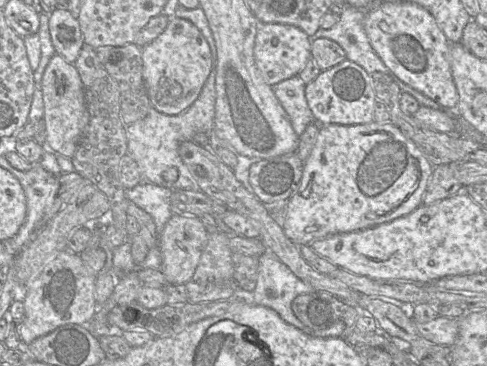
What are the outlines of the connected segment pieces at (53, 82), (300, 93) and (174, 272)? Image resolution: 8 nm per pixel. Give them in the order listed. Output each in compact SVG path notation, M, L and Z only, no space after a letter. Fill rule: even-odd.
M55 53L43 73L42 94L46 144L58 154L72 158L89 121L83 84L74 64Z
M298 76L271 86L298 136L310 123L315 122L305 97L305 86L306 84Z
M173 214L158 237L161 251L159 269L170 284L185 284L193 276L201 254L206 246L208 232L202 221L195 215Z

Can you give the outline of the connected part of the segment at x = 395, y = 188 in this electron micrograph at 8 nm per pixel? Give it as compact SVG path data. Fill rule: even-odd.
M376 121L355 124L325 124L319 128L316 142L303 164L303 173L295 192L287 199L286 211L283 216L282 228L286 236L295 244L309 245L316 239L337 233L346 233L369 228L381 223L392 221L398 217L407 215L422 205L423 196L428 185L434 166L423 155L417 145L396 125L392 123L379 123Z

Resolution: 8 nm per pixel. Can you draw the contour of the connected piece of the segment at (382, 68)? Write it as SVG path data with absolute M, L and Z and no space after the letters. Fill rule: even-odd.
M333 4L331 7L331 10L329 12L332 12L333 14L337 14L339 16L339 21L336 25L334 25L330 29L323 29L319 28L317 32L311 36L311 39L318 39L318 38L325 38L330 39L338 43L343 50L345 51L347 60L350 60L359 66L361 66L363 69L365 69L369 74L374 72L381 72L384 73L392 78L392 80L399 86L399 88L412 95L421 106L426 106L433 109L444 109L446 111L449 111L442 106L440 106L438 103L433 101L432 99L428 98L424 94L420 93L416 89L412 88L411 86L405 84L403 81L401 81L380 59L380 57L375 53L373 48L371 47L371 44L369 42L368 36L366 35L366 32L364 30L364 21L365 18L369 12L368 7L352 7L347 6L343 4Z

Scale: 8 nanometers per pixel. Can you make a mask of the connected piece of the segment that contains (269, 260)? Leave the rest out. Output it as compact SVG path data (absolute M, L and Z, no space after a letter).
M270 250L258 256L258 276L252 304L276 311L286 323L311 337L315 337L316 330L304 325L294 315L292 301L298 295L314 291L310 284L298 278Z

